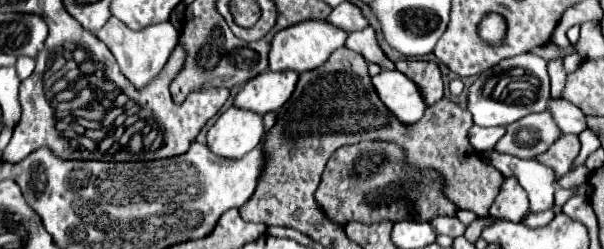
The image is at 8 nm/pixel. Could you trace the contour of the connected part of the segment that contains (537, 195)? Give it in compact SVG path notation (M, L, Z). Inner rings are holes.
M484 152L486 160L494 164L506 178L514 176L518 178L518 184L526 190L532 212L550 210L554 202L554 170L546 164L540 164L538 160L522 160L510 154L500 152Z

